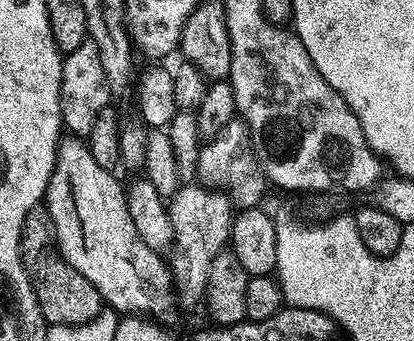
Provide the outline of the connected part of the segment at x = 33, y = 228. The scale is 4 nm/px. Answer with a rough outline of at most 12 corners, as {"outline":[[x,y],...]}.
{"outline":[[46,207],[25,214],[19,253],[48,325],[104,307],[59,252]]}

